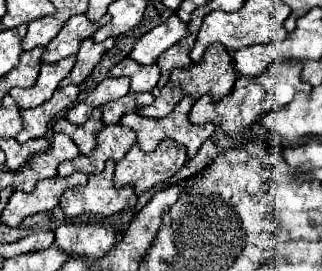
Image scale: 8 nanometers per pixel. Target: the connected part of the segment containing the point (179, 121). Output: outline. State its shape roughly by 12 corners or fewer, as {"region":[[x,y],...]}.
{"region":[[192,97],[170,115],[146,119],[126,113],[120,123],[136,133],[142,151],[174,139],[194,157],[216,127],[188,121]]}

